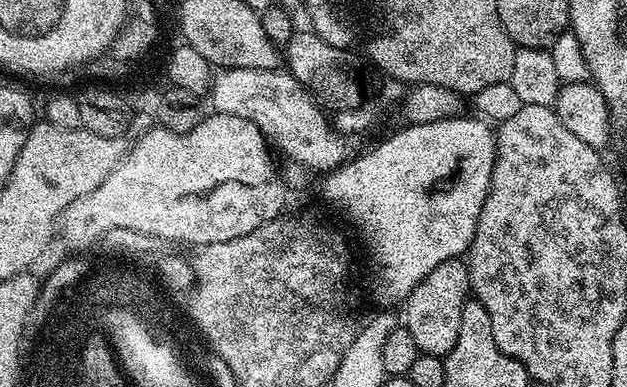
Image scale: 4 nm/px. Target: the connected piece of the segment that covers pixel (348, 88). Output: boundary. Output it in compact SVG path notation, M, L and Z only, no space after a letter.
M296 29L285 46L285 67L291 72L311 98L327 113L338 113L358 108L359 79L355 76L355 63L342 47L329 45L319 34L310 29Z

